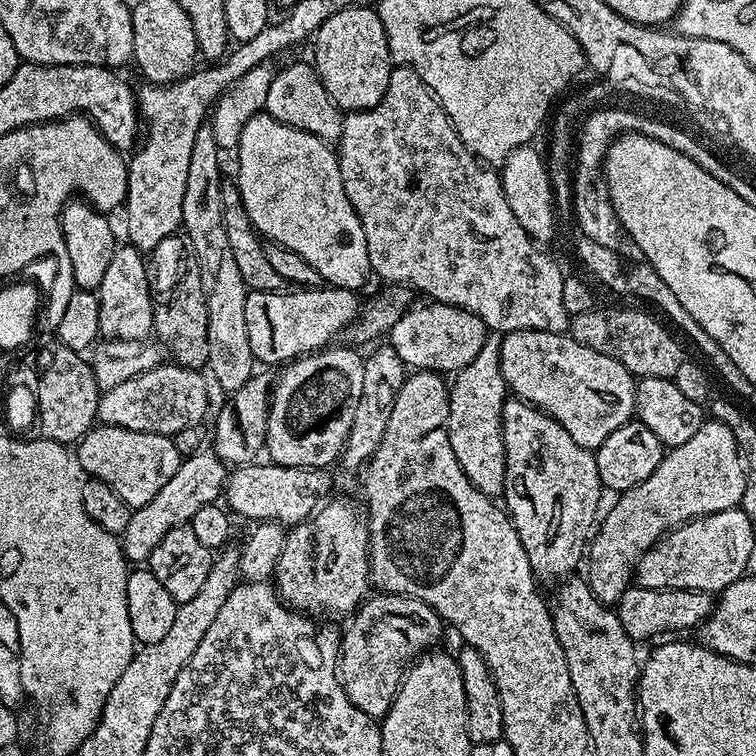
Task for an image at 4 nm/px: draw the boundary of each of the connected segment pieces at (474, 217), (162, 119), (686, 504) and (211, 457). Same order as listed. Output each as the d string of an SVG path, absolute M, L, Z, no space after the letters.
M407 66L393 67L390 74L390 86L386 86L386 94L378 106L367 108L365 112L350 112L344 117L342 138L338 141L338 155L342 170L342 186L346 186L346 198L354 206L358 218L362 222L362 230L366 230L366 250L370 254L370 266L373 273L381 276L388 284L402 284L417 293L425 292L429 301L438 304L449 304L452 307L464 308L473 312L493 332L562 332L570 328L570 317L566 306L562 306L562 282L566 272L562 270L546 253L541 245L533 240L526 230L522 230L522 222L514 218L514 210L510 210L510 202L506 202L504 188L500 185L500 172L479 160L458 138L450 118L436 101L436 95L422 82L415 70Z
M217 63L215 66L206 66L210 68L204 68L201 67L199 70L193 71L191 74L184 77L182 80L175 80L173 84L150 84L147 82L141 83L141 88L138 88L138 107L140 110L140 118L143 124L143 127L146 129L146 131L143 133L142 139L139 141L138 147L131 153L130 159L128 160L128 199L126 201L126 209L128 208L128 240L127 243L131 245L131 247L134 247L143 254L151 254L151 252L154 250L154 246L158 246L158 242L162 242L162 238L166 238L167 236L174 236L177 235L181 231L182 228L182 198L186 195L186 173L190 171L190 150L194 150L194 134L197 132L199 128L205 127L206 124L206 113L209 111L210 104L206 101L204 101L204 96L212 96L211 98L216 98L221 95L225 90L228 90L232 88L232 86L229 84L228 80L232 80L232 72L228 72L228 68L224 68L220 63Z
M713 418L705 419L704 424L687 442L665 451L662 462L658 462L658 470L654 470L654 474L650 474L646 482L638 482L638 486L619 493L613 499L616 501L613 502L612 509L608 513L607 511L603 513L586 548L586 568L588 564L586 579L594 595L604 604L615 606L624 591L633 587L637 564L666 533L691 520L737 507L744 499L747 477L740 447L736 445L730 427Z
M201 450L192 456L181 459L178 470L174 470L174 478L146 502L146 506L133 511L130 522L126 526L122 537L124 546L124 559L133 565L143 565L154 554L154 546L170 534L170 530L187 525L202 510L202 506L215 504L221 499L226 487L226 481L230 475L229 469L224 469L224 464L212 450Z

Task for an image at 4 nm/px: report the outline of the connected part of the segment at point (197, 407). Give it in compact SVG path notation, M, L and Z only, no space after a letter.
M175 362L167 363L160 364L149 372L137 371L130 378L118 382L118 386L107 389L100 397L99 423L171 437L175 437L178 430L186 430L186 426L201 423L208 412L205 373L183 368Z

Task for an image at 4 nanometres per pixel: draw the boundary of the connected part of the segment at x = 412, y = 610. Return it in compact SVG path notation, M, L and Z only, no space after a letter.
M391 594L369 595L347 624L340 645L340 684L358 710L382 718L390 710L405 673L421 656L439 645L436 643L446 631L446 625L426 602Z

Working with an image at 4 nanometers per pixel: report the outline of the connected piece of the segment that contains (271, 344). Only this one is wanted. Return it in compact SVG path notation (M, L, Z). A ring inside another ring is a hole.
M321 286L281 290L249 291L246 298L246 338L250 338L253 361L287 365L301 356L311 356L331 345L336 335L355 324L362 300L350 288ZM292 291L292 292L288 292Z

